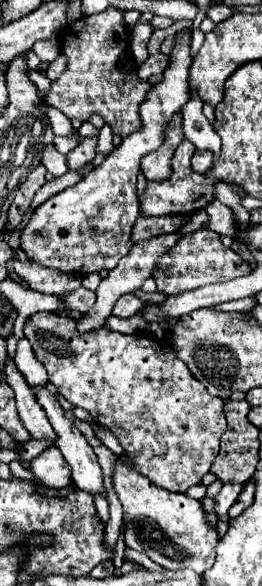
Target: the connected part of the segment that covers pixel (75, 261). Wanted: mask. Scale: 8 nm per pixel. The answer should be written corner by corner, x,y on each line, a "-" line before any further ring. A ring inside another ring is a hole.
182,29
174,35
174,47
168,59
168,67
162,73
162,81
154,83
144,101
140,103
140,119
142,125
138,131
130,133
128,137
124,137
124,141
112,151
112,155
108,155
104,159
102,165
98,165
94,171
90,171
80,183
76,183
70,189
64,189
62,193
54,195
50,201
42,203
30,217
28,225
22,231
22,249
26,251
26,255
44,267
56,267
60,271
66,273
98,273
100,269
114,269
118,265
118,261
130,251
132,243
130,243
130,233
132,227
140,215
140,207
138,207
138,193
136,193
136,177
140,171
140,161
144,155
148,155
150,151
156,151
164,139
166,139
166,127
170,125
172,117
188,103
190,95
188,95
188,69
192,65
192,55
190,55
190,43
192,43
192,29

